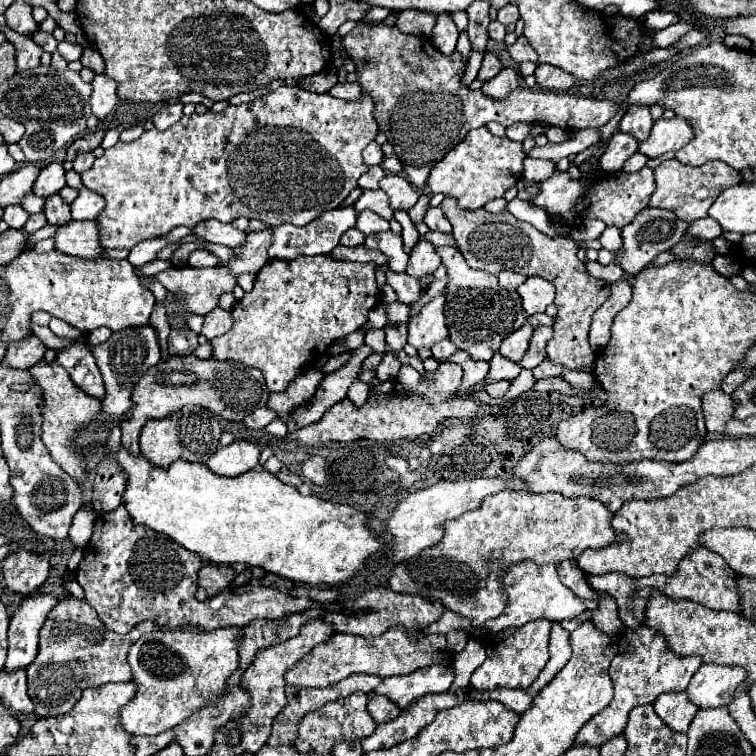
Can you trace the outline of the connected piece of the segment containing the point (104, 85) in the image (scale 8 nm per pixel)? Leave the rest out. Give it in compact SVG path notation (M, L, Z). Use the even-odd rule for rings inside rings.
M97 74L93 78L93 94L91 94L91 110L97 118L105 118L113 106L119 102L117 96L117 82L113 82L105 74Z

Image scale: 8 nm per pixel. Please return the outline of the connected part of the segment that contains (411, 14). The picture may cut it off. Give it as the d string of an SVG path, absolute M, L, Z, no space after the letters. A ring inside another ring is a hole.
M407 10L397 16L397 28L405 34L415 34L415 36L431 36L431 30L435 26L433 14L425 14L421 10Z

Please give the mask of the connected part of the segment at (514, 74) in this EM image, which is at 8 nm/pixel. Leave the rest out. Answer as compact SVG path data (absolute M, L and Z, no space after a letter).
M503 68L495 78L487 80L483 84L483 92L493 98L505 98L511 90L515 90L521 84L521 76L515 68Z

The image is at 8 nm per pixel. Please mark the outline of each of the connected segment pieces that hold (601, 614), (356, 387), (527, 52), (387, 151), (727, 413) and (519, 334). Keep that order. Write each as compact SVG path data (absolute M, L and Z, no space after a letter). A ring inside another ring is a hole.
M599 596L599 608L585 611L571 620L562 621L565 621L563 626L571 632L585 620L593 620L593 624L599 630L603 630L605 634L621 634L621 632L625 632L625 626L621 626L621 620L617 618L617 604L613 602L611 596Z
M353 382L353 386L349 388L349 400L355 404L355 406L363 406L367 402L367 396L369 396L369 384L367 382Z
M519 36L513 46L507 46L507 52L511 54L511 58L513 58L515 62L525 62L525 60L537 62L537 58L539 58L539 54L531 48L531 44L527 42L525 36Z
M383 144L383 154L385 154L385 160L382 162L383 168L393 172L393 174L399 174L402 171L402 164L397 156L393 154L391 144Z
M723 390L705 394L703 414L705 414L705 426L709 432L721 432L725 424L733 418L733 412L735 412L735 402Z
M525 322L513 336L505 338L505 342L501 344L501 350L499 350L499 352L501 352L503 356L507 356L509 360L519 362L519 360L525 356L527 348L529 348L531 334L533 334L533 328L531 328L531 324Z

